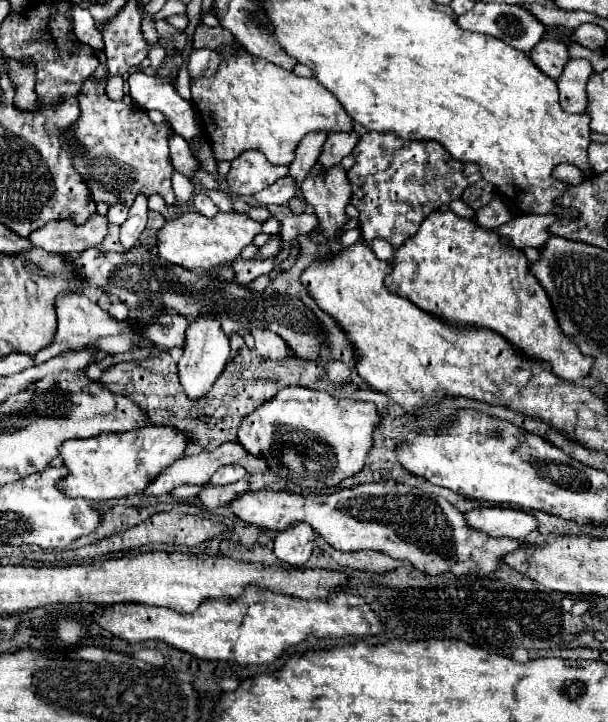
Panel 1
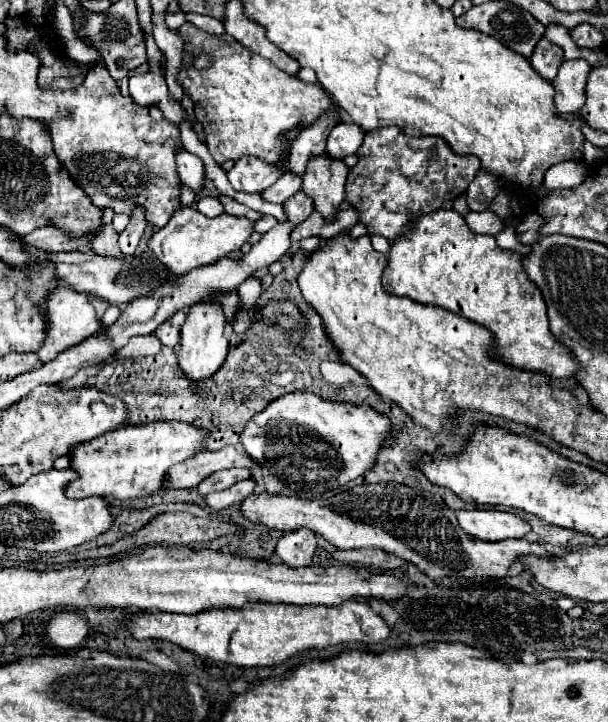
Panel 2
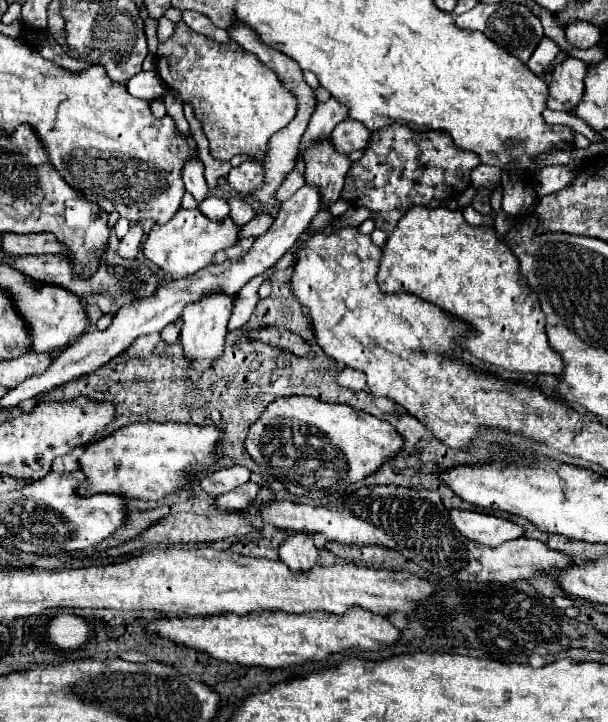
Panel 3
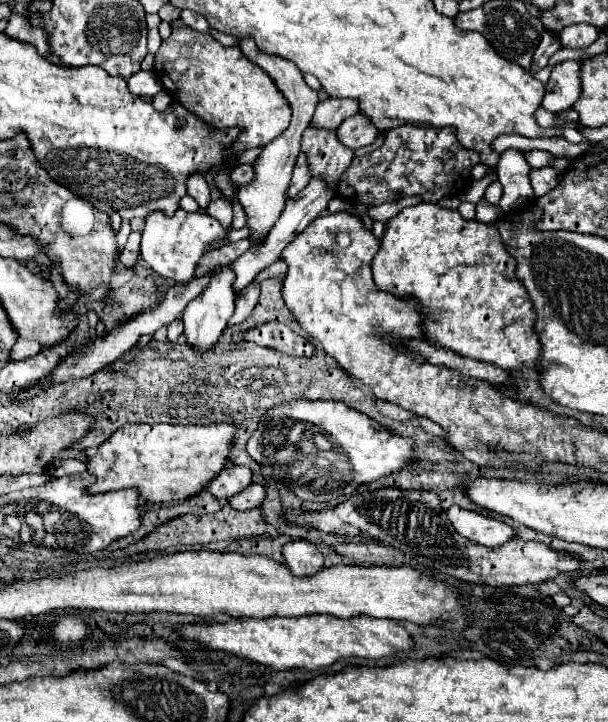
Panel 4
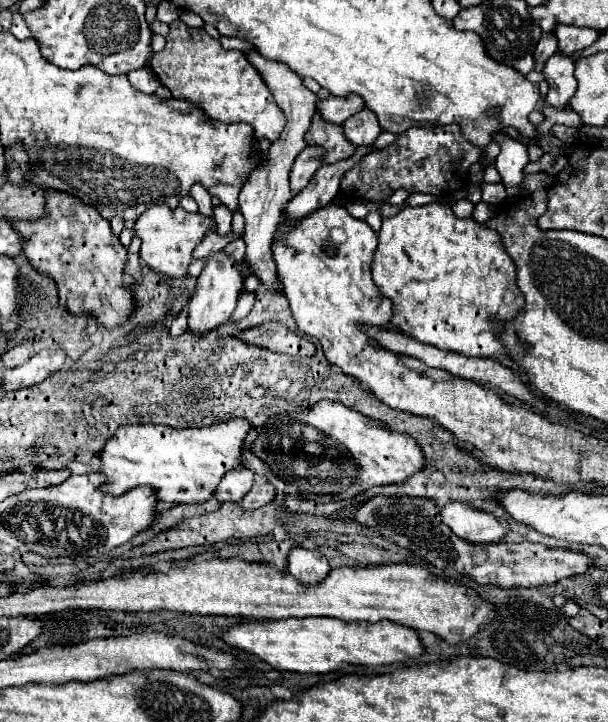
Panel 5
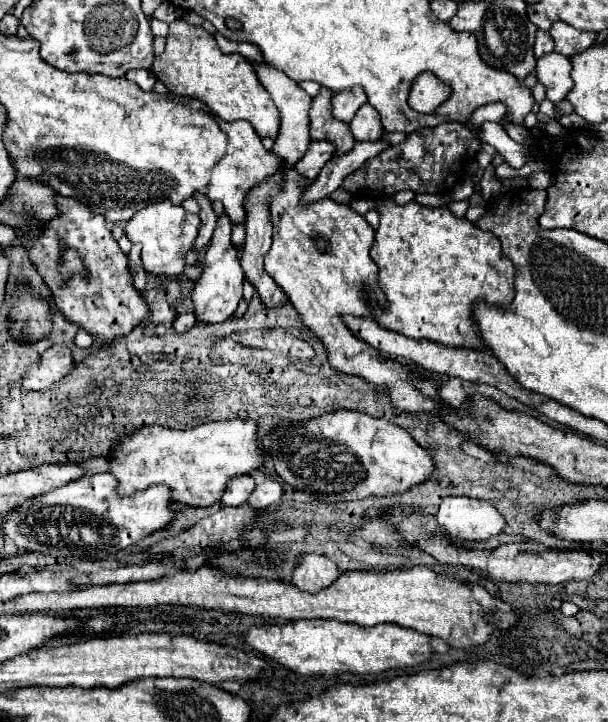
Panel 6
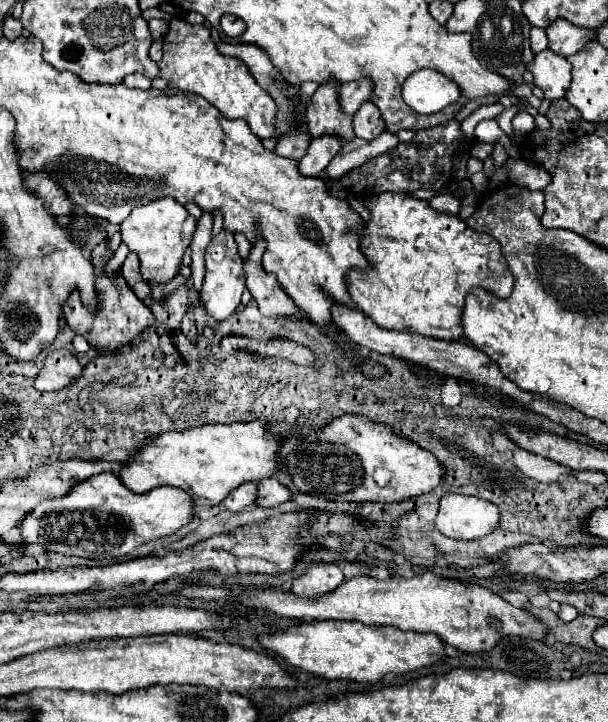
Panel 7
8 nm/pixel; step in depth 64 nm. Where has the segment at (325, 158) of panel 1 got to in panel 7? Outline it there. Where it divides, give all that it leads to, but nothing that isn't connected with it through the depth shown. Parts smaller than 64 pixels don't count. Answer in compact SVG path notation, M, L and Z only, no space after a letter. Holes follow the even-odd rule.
M364 102L360 110L354 114L354 134L364 140L374 140L384 130L384 120L380 110L372 102Z

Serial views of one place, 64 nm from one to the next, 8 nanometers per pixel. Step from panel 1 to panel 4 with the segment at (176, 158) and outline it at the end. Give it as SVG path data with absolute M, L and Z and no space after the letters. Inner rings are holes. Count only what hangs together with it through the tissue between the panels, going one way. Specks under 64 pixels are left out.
M194 174L188 178L188 194L200 204L202 210L206 210L206 206L210 204L210 188L202 176Z

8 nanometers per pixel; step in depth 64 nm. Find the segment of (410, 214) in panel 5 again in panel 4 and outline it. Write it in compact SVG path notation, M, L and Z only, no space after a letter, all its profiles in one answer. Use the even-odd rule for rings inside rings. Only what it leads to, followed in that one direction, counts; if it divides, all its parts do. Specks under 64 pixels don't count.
M422 202L414 208L404 208L398 216L386 222L380 250L372 260L372 272L374 282L382 292L398 298L414 298L418 302L418 310L424 318L422 334L428 342L506 370L538 366L540 342L532 328L536 314L532 312L526 288L516 280L516 260L502 246L500 232L494 224L464 220L456 210L438 204Z

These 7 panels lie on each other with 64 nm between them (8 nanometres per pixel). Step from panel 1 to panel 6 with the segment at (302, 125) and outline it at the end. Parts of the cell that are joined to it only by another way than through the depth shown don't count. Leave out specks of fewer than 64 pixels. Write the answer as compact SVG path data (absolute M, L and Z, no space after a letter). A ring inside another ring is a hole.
M174 20L166 38L166 50L154 60L152 72L162 80L170 94L194 96L206 102L222 120L248 120L260 138L278 136L278 108L274 106L266 88L260 84L252 64L248 64L248 60L238 54L222 54L214 36L202 26Z

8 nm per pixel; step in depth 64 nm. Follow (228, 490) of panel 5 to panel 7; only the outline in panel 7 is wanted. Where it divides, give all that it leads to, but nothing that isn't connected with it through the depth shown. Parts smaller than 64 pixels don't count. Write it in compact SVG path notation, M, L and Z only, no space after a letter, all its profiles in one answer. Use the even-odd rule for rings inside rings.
M248 482L238 486L236 490L232 490L232 494L226 496L226 500L222 502L222 508L228 512L242 512L244 508L252 506L256 502L256 484Z

